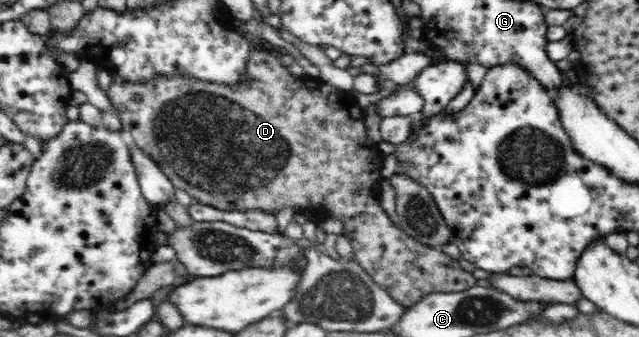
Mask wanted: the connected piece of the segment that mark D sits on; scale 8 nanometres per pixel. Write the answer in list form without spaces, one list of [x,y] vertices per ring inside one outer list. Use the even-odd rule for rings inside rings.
[[[254,49],[254,51],[249,51],[249,56],[245,61],[245,71],[239,77],[238,83],[234,83],[234,86],[220,82],[208,82],[208,80],[182,74],[181,71],[174,71],[172,75],[154,75],[154,79],[150,79],[149,82],[130,82],[130,79],[124,79],[121,75],[114,75],[106,92],[111,106],[117,112],[121,125],[124,125],[123,129],[130,129],[128,133],[132,133],[132,137],[134,137],[132,141],[138,143],[138,148],[169,177],[175,188],[184,190],[198,202],[224,211],[262,210],[276,213],[285,207],[300,207],[305,213],[314,211],[314,213],[322,213],[328,219],[336,217],[344,224],[344,234],[351,243],[354,256],[350,259],[354,259],[359,266],[362,266],[370,274],[370,277],[392,296],[392,299],[406,307],[416,303],[422,296],[430,295],[430,293],[459,293],[478,285],[472,272],[465,271],[458,264],[458,259],[453,259],[437,247],[424,245],[408,235],[402,228],[394,227],[392,219],[380,207],[379,195],[384,178],[378,171],[380,171],[383,162],[382,159],[378,159],[380,151],[377,143],[373,142],[366,134],[366,128],[363,126],[365,113],[354,100],[351,90],[338,89],[328,82],[314,77],[307,77],[306,79],[294,77],[292,73],[288,73],[288,69],[282,69],[282,63],[276,57],[272,57],[272,53]]]

